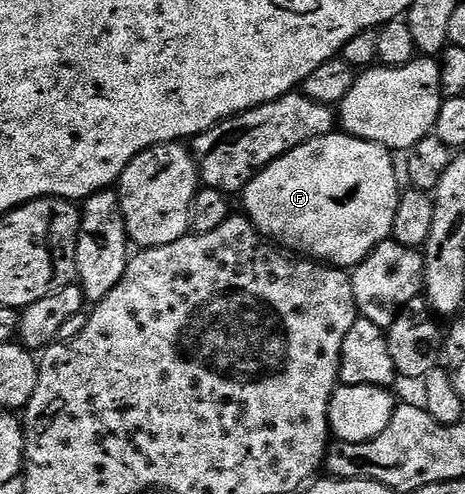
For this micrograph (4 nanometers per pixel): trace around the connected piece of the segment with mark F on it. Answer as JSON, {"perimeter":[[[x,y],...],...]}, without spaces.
{"perimeter":[[[335,131],[323,137],[312,139],[300,147],[288,151],[283,157],[276,159],[268,167],[264,167],[246,184],[246,188],[240,197],[240,200],[246,204],[246,209],[244,209],[245,216],[249,217],[254,228],[263,237],[273,242],[275,246],[281,247],[291,254],[301,255],[306,259],[313,259],[319,263],[333,265],[336,269],[353,270],[354,266],[364,259],[368,259],[368,255],[376,246],[391,240],[392,237],[392,223],[396,219],[396,207],[398,206],[398,198],[400,196],[400,188],[398,189],[398,177],[400,181],[400,173],[399,170],[398,173],[394,170],[394,161],[390,157],[393,157],[391,150],[385,149],[382,145],[377,145],[364,139],[349,137],[349,135],[341,131]]]}

